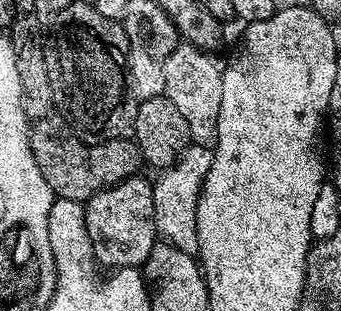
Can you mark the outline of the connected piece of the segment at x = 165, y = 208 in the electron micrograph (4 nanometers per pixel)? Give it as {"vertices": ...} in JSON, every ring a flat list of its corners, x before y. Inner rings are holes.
{"vertices":[[191,142,178,156,172,167,161,172,159,179,153,180,154,185,154,226,165,242,194,253,198,250,198,233,196,229,196,211,198,198,202,192,202,182,212,169,213,150,209,146]]}

